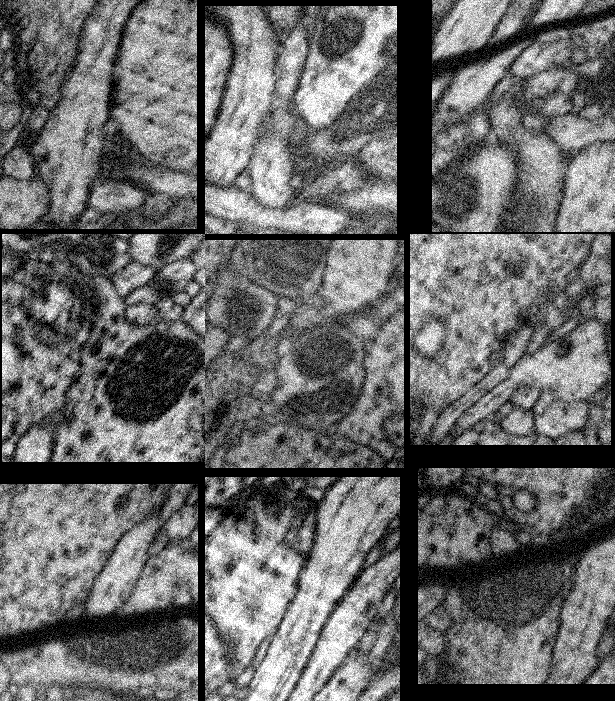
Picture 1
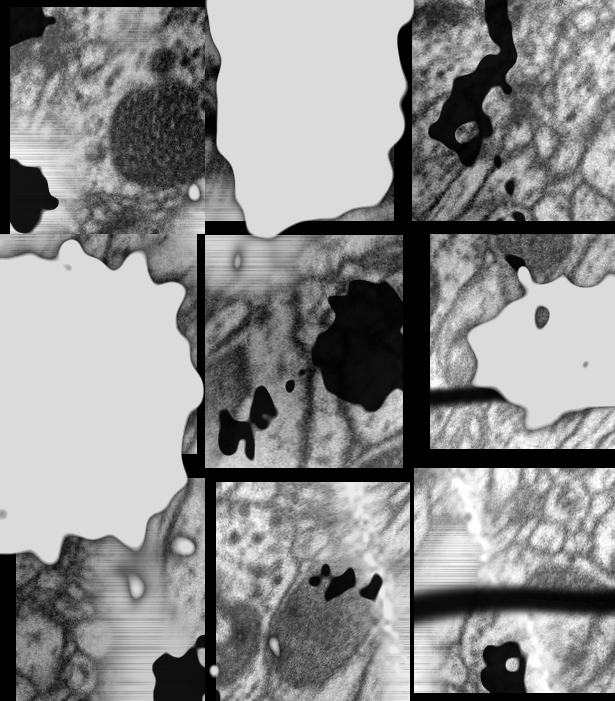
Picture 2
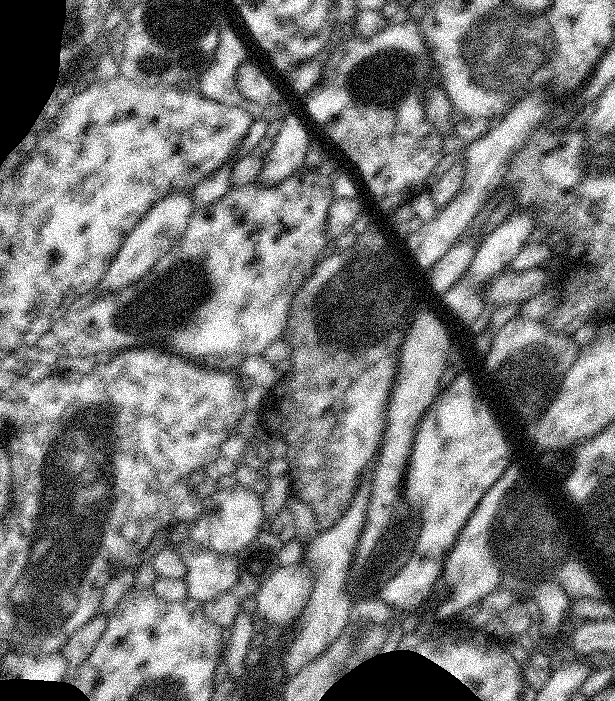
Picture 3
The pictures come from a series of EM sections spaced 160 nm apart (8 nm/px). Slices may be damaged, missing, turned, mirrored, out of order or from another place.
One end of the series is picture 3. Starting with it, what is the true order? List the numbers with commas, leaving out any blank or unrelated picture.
3, 1, 2

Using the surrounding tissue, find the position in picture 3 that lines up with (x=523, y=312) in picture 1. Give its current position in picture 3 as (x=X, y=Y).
(x=164, y=473)

